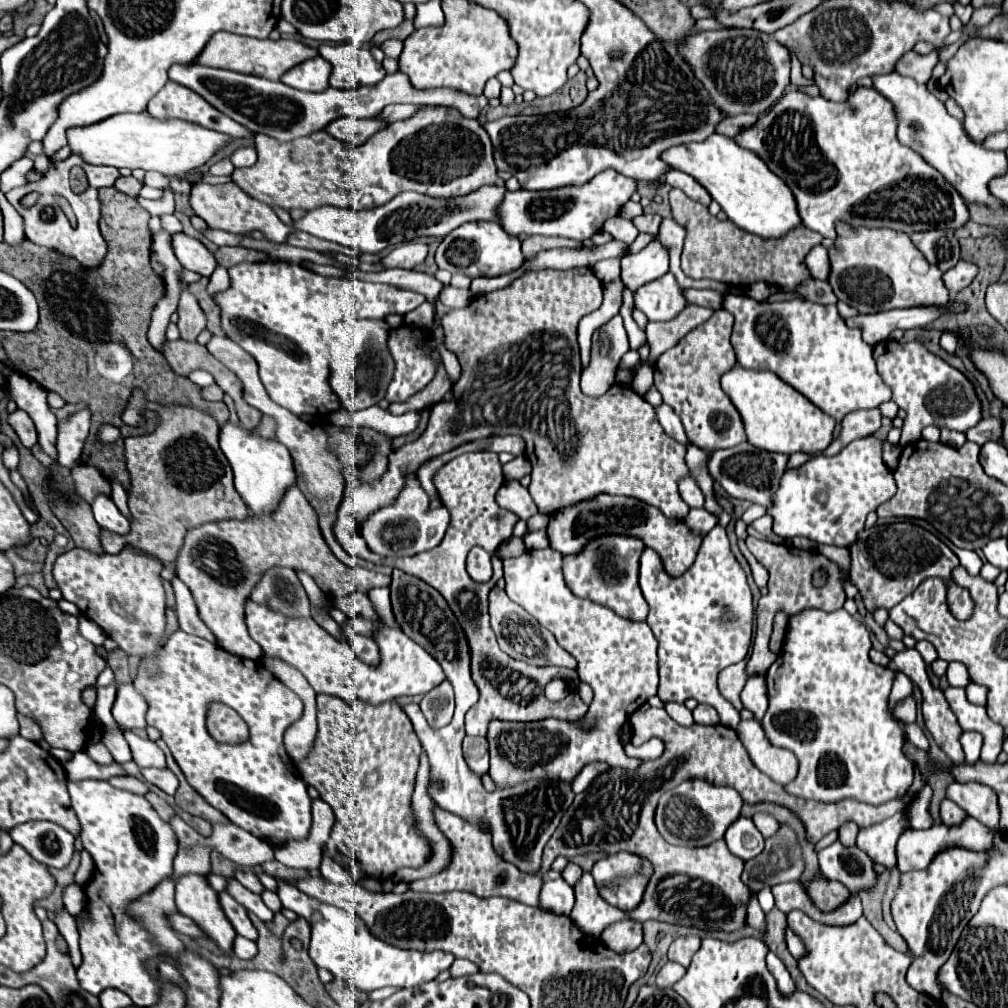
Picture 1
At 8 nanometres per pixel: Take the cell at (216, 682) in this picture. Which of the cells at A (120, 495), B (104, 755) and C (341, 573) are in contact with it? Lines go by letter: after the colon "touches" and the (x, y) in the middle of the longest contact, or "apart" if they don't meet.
A: apart
B: apart
C: touches (231, 653)

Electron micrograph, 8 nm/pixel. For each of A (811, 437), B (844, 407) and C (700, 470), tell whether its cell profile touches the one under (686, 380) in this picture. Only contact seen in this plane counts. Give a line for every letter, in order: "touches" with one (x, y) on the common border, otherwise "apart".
A: touches (732, 402)
B: touches (731, 333)
C: touches (698, 446)

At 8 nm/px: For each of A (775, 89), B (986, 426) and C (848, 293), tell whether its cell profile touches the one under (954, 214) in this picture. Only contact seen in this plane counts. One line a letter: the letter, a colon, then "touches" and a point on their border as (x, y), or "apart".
A: touches (774, 104)
B: apart
C: touches (867, 227)

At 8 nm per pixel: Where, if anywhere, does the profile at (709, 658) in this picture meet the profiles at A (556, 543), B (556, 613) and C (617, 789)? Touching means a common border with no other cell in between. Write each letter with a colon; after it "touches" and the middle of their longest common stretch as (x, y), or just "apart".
A: touches (663, 563)
B: touches (656, 654)
C: touches (727, 726)

